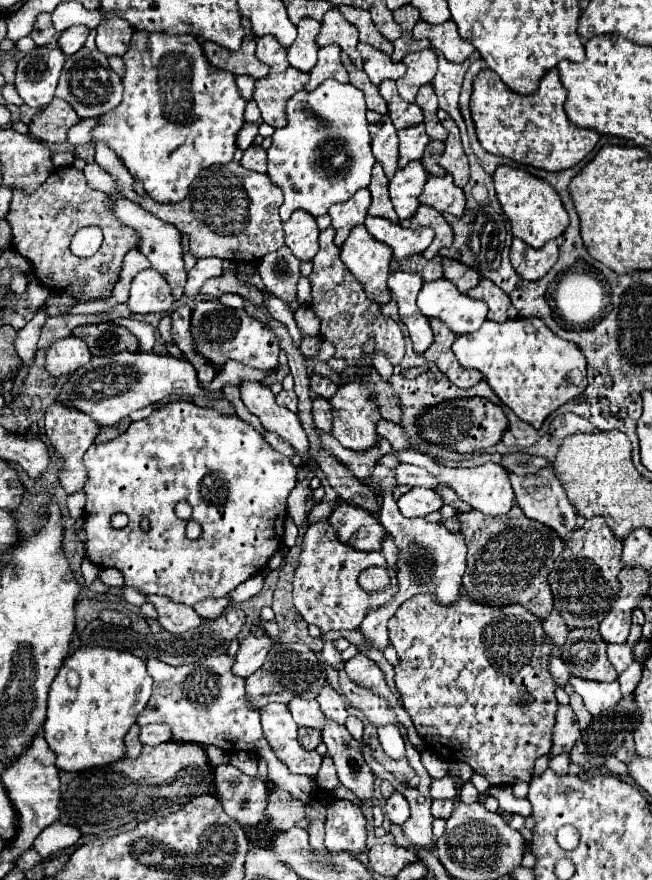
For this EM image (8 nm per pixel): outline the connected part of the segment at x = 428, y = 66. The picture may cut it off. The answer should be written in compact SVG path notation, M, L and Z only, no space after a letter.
M423 49L415 53L407 53L403 57L403 63L407 65L407 73L397 79L397 91L399 97L405 101L415 101L417 89L421 85L431 83L437 71L437 55L433 49Z

